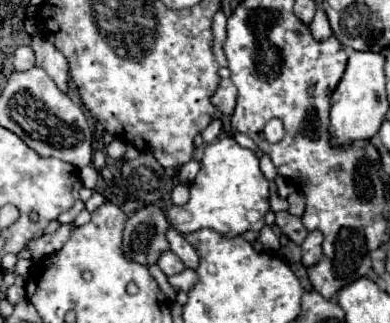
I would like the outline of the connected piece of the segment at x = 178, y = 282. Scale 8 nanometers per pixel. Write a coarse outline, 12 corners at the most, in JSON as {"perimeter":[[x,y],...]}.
{"perimeter":[[193,269],[171,275],[175,291],[189,291],[197,281]]}

